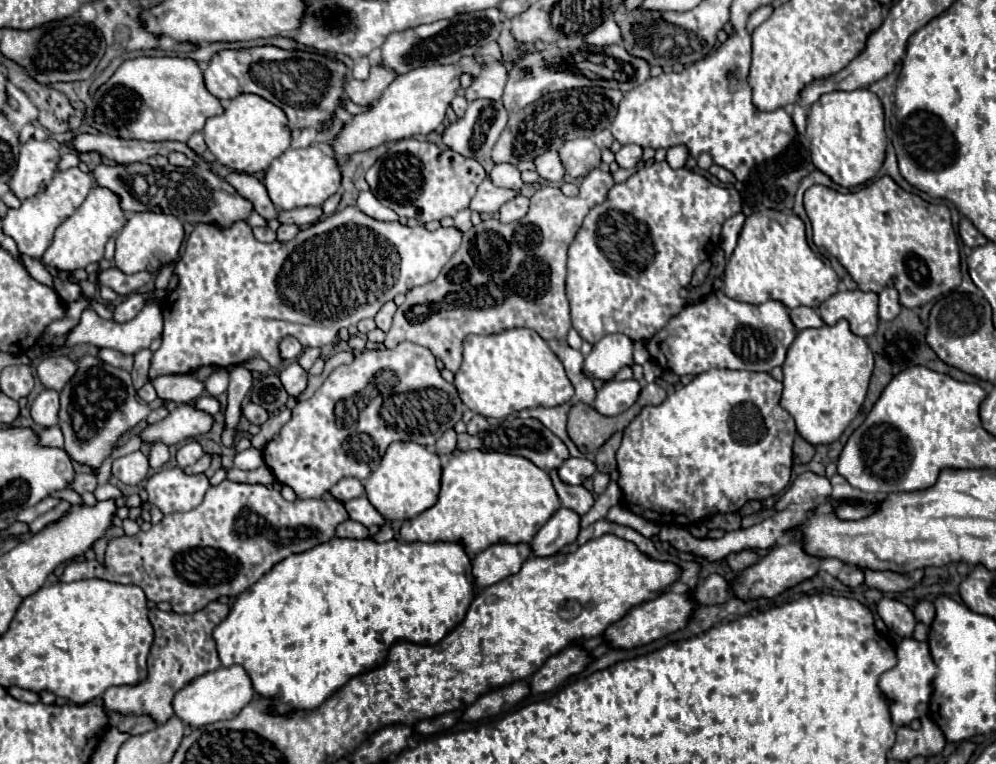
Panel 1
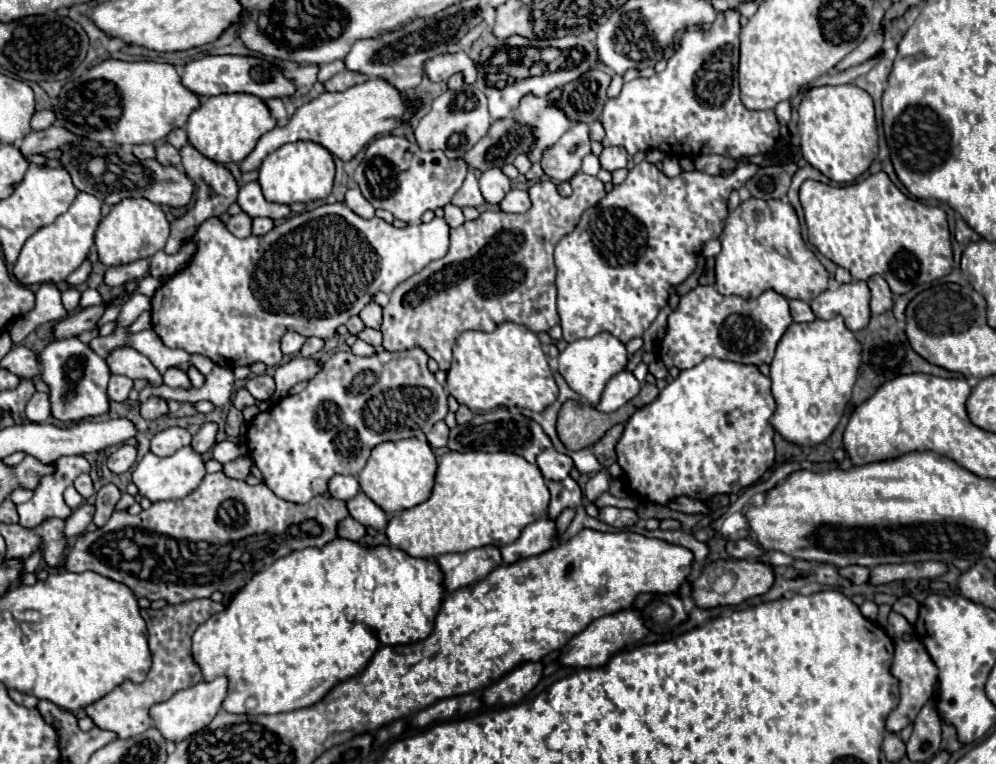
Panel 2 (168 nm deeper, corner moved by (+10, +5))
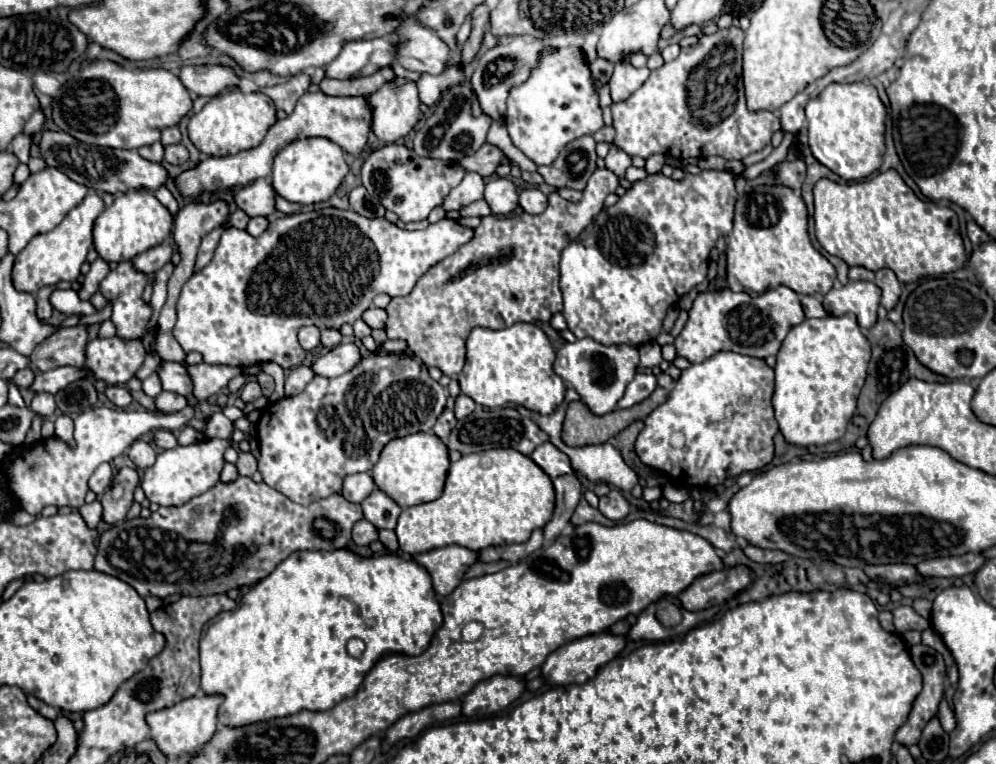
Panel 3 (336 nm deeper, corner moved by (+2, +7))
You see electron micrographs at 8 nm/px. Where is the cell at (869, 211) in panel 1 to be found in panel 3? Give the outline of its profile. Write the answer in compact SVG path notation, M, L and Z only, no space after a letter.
M896 170L852 184L818 180L814 186L814 222L816 238L828 254L842 258L848 266L862 266L872 272L890 268L902 284L960 270L966 262L956 212L920 200Z

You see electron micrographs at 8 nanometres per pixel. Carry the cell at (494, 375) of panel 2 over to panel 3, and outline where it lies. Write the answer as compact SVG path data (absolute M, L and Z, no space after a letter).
M518 322L504 330L474 328L466 340L464 370L458 374L460 390L486 408L512 402L540 414L552 414L566 394L564 380L552 370L554 360L556 352L550 340L536 324Z

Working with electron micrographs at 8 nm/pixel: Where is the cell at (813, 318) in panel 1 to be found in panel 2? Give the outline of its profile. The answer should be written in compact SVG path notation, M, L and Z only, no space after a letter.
M790 300L790 310L792 310L794 322L812 322L812 320L816 320L810 304L804 302L804 300Z

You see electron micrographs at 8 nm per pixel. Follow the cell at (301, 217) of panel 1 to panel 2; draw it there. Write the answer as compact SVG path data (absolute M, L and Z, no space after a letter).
M248 182L248 184L240 186L238 204L240 204L242 212L246 212L250 218L266 216L266 218L272 218L272 220L282 220L282 218L290 216L290 208L288 206L274 204L274 202L268 202L264 198L258 182Z

